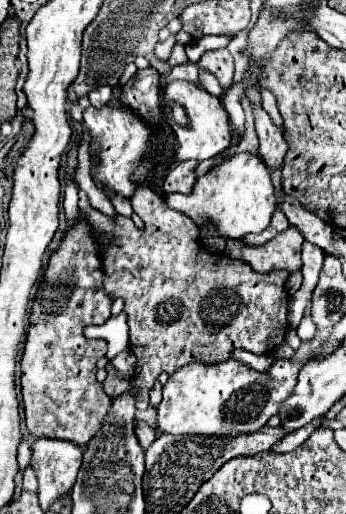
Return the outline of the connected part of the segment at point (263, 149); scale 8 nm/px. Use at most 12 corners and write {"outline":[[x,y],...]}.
{"outline":[[246,91],[254,103],[258,157],[270,171],[280,169],[288,145],[260,107],[260,93]]}

